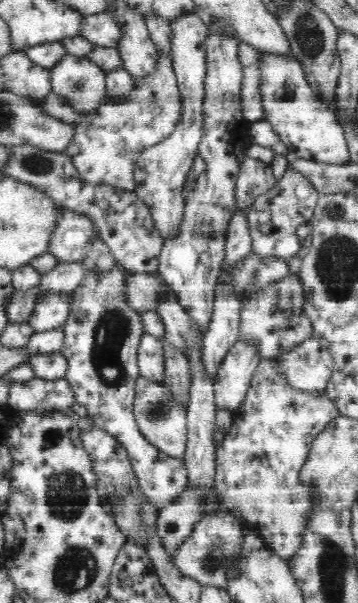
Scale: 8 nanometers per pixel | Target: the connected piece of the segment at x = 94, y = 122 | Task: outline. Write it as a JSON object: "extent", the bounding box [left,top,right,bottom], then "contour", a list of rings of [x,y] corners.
{"extent":[67,57,181,191],"contour":[[[160,57],[158,75],[143,82],[137,81],[138,91],[130,103],[113,105],[105,102],[93,112],[85,114],[79,123],[73,124],[78,134],[67,155],[86,183],[135,191],[134,174],[139,155],[145,148],[167,139],[179,123],[181,100],[172,58]]]}

